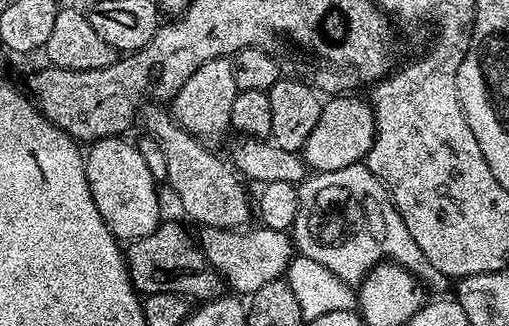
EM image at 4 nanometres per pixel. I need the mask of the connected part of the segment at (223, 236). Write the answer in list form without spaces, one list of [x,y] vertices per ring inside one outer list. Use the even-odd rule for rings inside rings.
[[[261,225],[233,231],[226,231],[223,227],[202,227],[200,233],[204,257],[210,266],[222,274],[227,288],[242,297],[253,295],[256,289],[260,289],[260,285],[268,285],[268,281],[283,278],[291,270],[290,258],[296,255],[294,240],[287,232]]]

